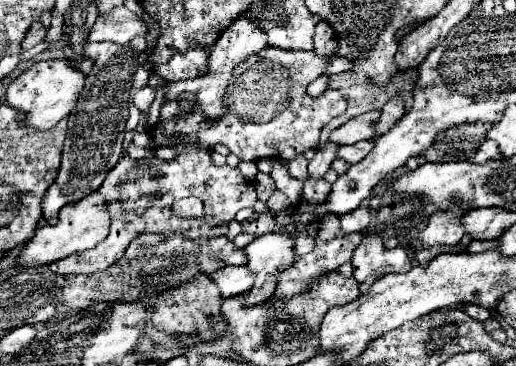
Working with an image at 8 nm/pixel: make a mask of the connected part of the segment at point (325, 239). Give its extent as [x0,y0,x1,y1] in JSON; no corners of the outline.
[275,214,361,298]

